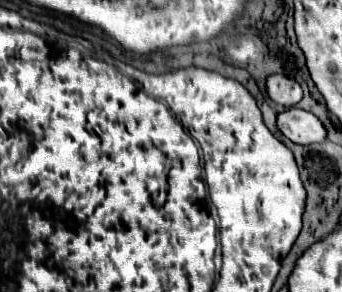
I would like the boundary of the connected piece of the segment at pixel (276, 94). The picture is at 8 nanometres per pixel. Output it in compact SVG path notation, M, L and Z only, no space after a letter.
M272 74L266 78L266 92L270 100L274 100L280 106L296 106L302 98L302 88L298 82L284 74Z

